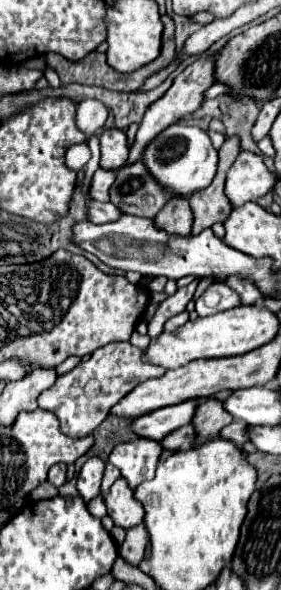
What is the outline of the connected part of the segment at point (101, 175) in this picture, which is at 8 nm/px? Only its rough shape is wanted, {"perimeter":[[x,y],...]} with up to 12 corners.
{"perimeter":[[97,169],[91,183],[95,201],[109,201],[115,171]]}

